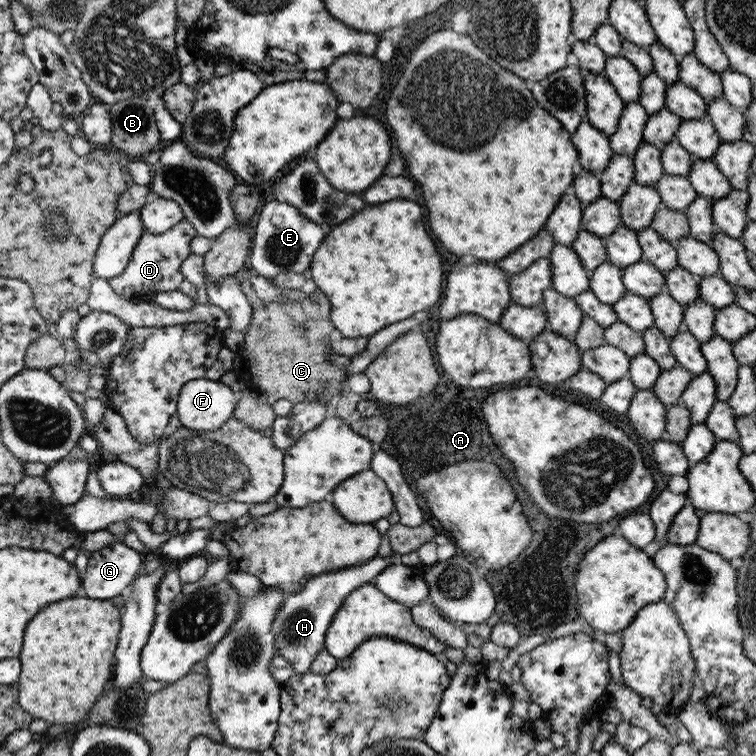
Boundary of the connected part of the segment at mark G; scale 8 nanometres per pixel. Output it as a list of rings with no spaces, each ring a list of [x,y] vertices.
[[[115,541],[99,550],[90,552],[87,557],[85,573],[80,578],[86,597],[90,599],[109,599],[113,596],[125,595],[127,588],[133,579],[141,573],[145,556],[125,545],[123,542]]]

